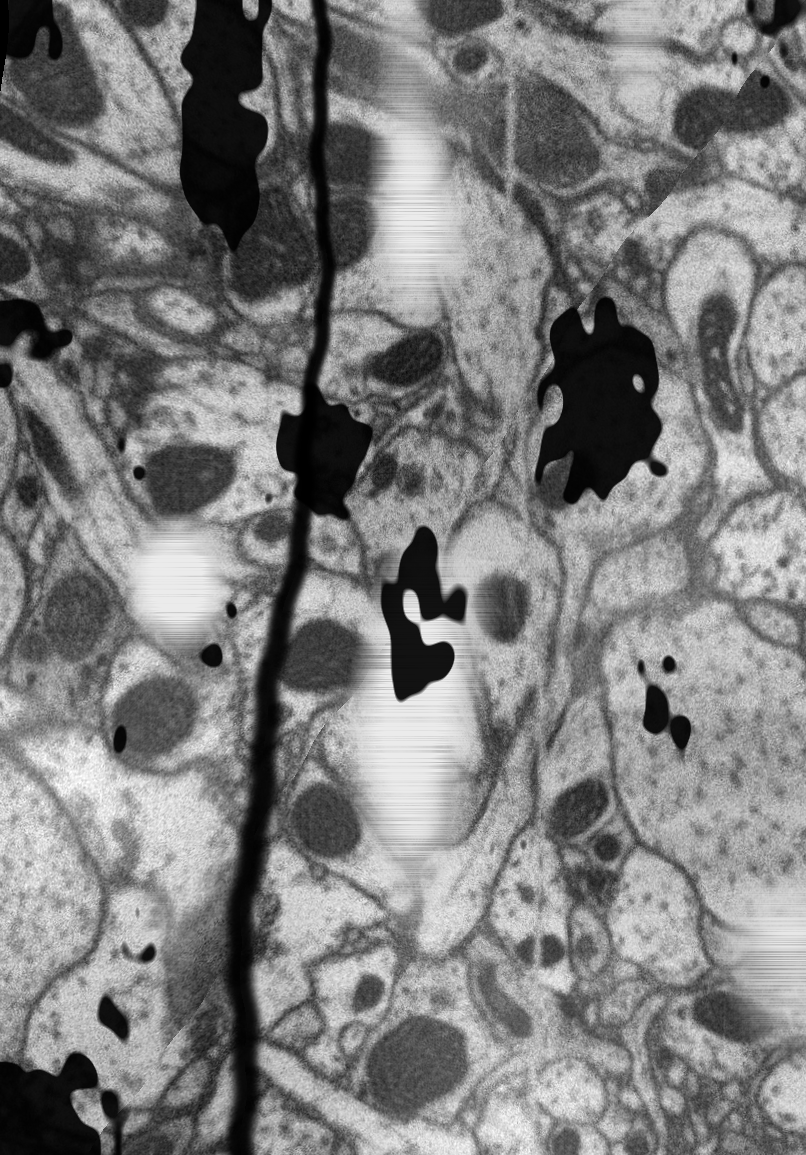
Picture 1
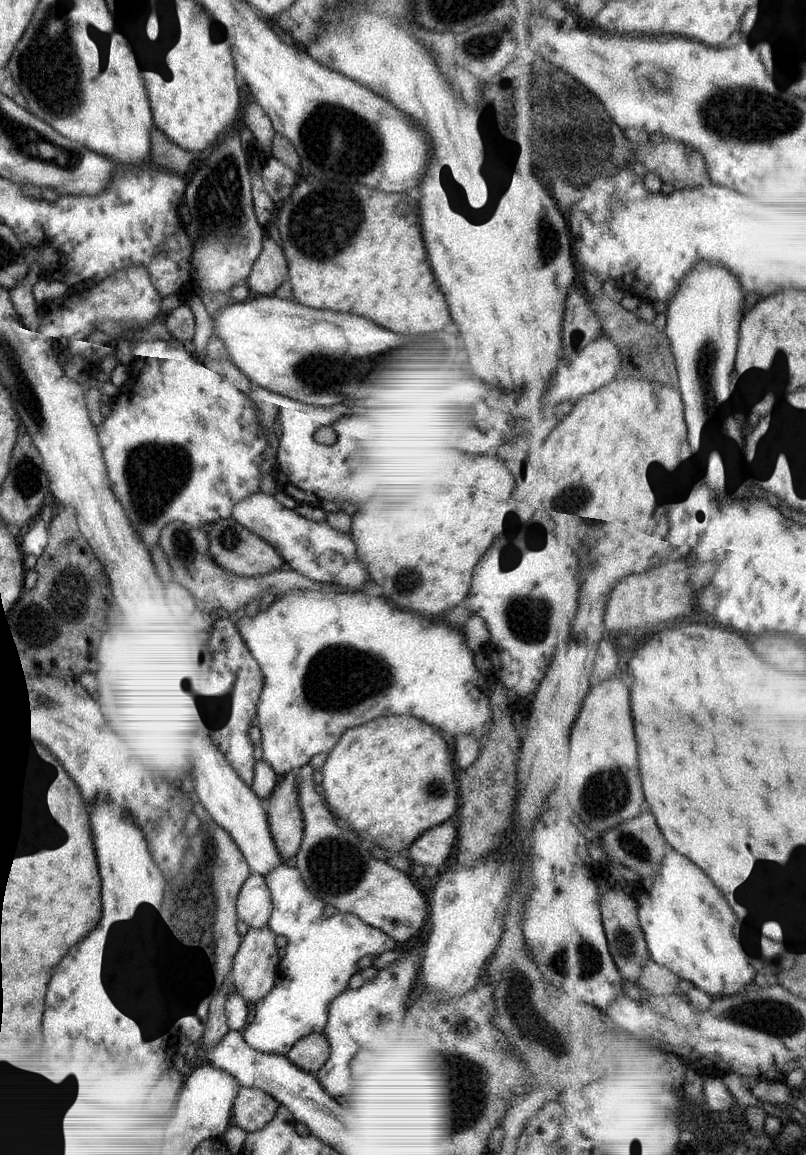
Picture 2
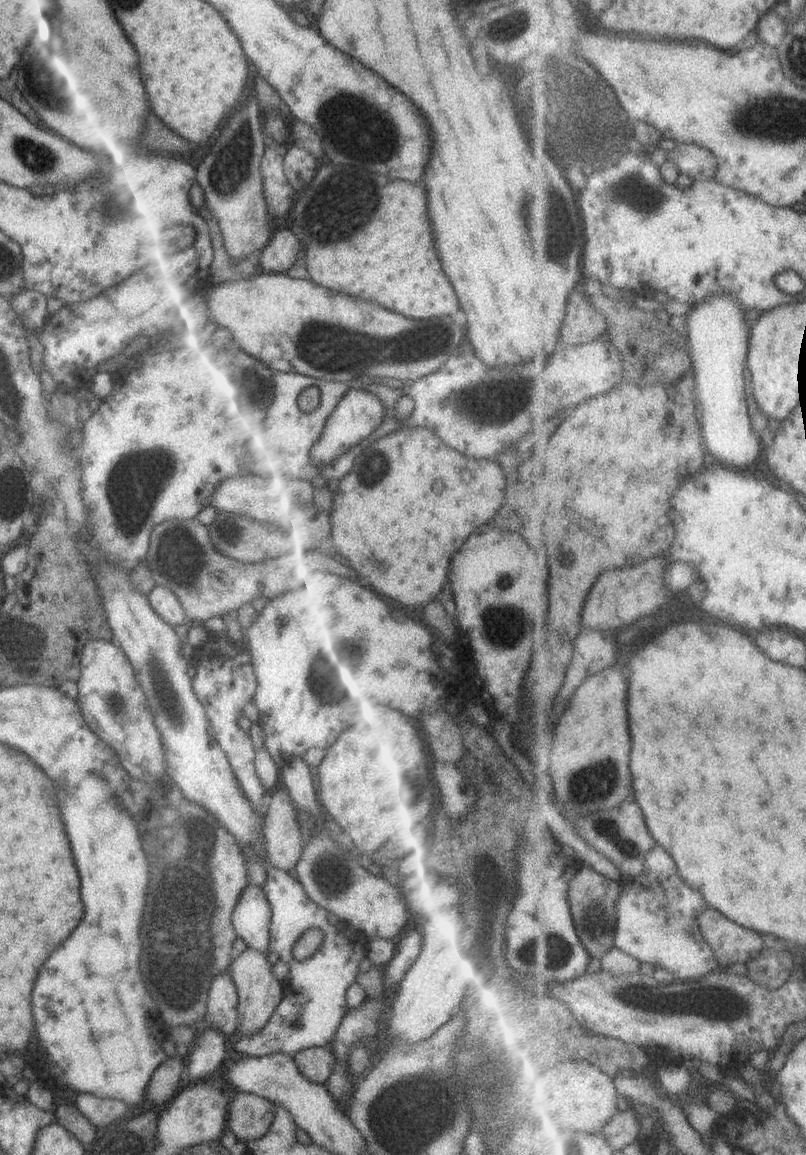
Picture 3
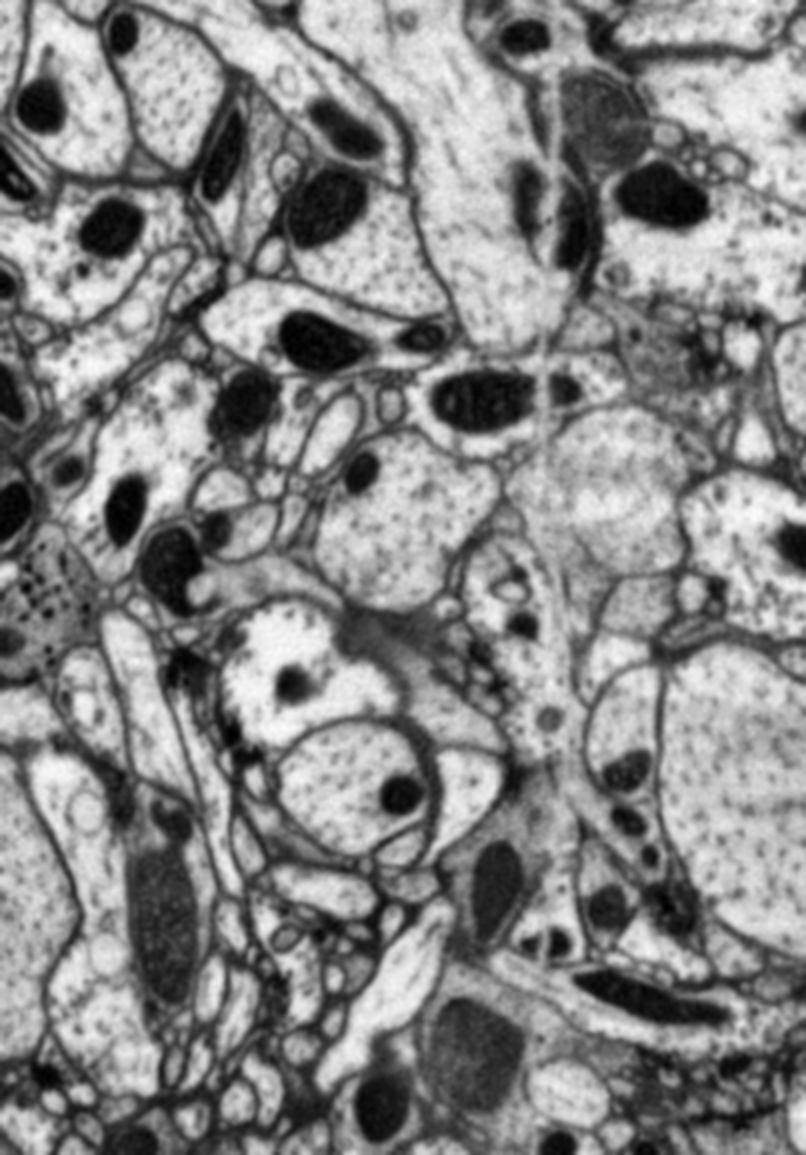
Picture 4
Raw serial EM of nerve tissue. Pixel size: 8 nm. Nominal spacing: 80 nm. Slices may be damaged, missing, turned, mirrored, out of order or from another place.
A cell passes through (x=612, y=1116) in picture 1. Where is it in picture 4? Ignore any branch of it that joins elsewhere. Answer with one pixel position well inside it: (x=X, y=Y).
(x=619, y=1134)

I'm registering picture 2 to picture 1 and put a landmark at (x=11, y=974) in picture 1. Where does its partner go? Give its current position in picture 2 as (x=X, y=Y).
(x=29, y=941)

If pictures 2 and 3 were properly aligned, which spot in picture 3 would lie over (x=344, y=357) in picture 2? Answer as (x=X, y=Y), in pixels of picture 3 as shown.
(x=361, y=332)

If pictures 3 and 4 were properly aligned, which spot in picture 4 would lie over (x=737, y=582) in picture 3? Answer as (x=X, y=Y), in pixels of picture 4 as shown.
(x=762, y=596)

